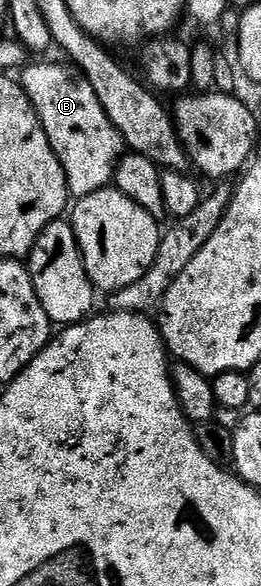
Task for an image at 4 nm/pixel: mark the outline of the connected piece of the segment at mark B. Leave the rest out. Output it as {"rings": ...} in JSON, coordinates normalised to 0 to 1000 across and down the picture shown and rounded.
{"rings":[[[211,106],[107,108],[77,121],[73,142],[134,181],[184,241],[230,270],[268,333],[299,341],[421,316],[448,278],[475,265],[479,247],[349,143],[291,118],[245,111]]]}

